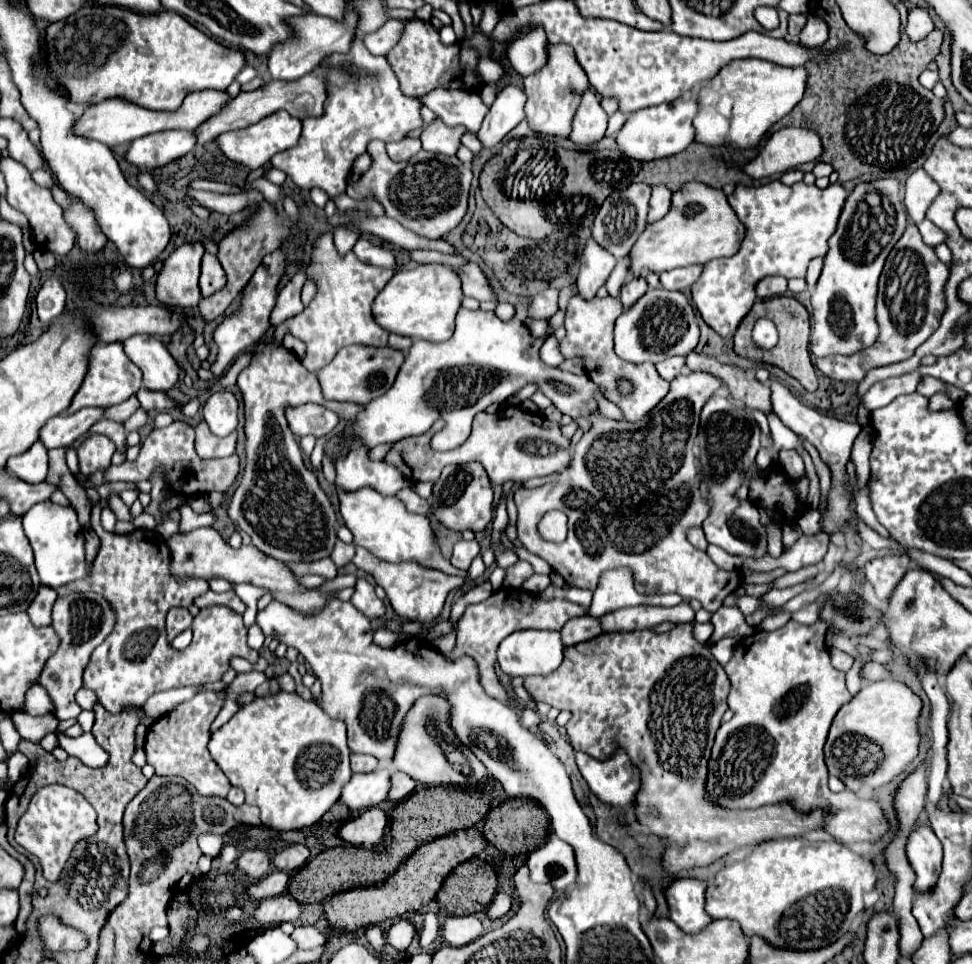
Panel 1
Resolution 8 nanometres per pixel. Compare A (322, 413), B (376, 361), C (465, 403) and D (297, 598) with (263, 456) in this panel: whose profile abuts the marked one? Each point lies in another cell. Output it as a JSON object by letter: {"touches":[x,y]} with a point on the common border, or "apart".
{"A":{"touches":[301,405]},"B":{"touches":[334,400]},"C":{"touches":[360,411]},"D":{"touches":[266,553]}}

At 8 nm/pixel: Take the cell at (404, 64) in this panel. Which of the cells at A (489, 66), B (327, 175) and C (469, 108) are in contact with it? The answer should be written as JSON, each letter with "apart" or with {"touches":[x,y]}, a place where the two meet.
{"A":{"touches":[475,67]},"B":{"touches":[397,79]},"C":{"touches":[447,88]}}

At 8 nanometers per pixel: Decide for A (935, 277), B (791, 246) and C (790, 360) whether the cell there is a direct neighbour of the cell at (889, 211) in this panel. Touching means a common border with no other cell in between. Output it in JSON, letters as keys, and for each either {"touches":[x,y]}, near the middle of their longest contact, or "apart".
{"A":{"touches":[875,306]},"B":{"touches":[837,225]},"C":{"touches":[809,335]}}

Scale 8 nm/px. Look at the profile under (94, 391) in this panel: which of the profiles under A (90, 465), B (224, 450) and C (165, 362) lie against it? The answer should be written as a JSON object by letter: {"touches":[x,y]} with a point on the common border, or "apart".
{"A":"apart","B":"apart","C":{"touches":[133,363]}}

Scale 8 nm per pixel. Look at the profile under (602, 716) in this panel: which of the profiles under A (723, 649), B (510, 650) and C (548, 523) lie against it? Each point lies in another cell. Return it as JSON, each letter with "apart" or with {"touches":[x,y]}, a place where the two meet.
{"A":{"touches":[715,657]},"B":{"touches":[552,671]},"C":"apart"}

